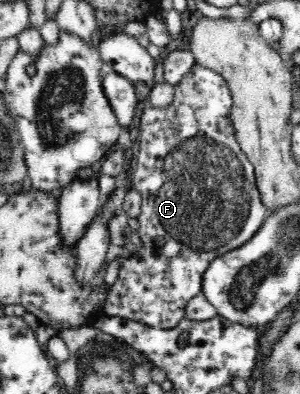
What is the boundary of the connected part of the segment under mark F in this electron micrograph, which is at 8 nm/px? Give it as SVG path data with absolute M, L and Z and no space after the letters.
M198 63L182 77L182 81L178 85L174 85L174 101L170 105L162 107L162 109L154 106L146 106L144 109L140 118L139 133L136 140L132 186L140 192L141 211L137 217L139 221L137 235L142 241L142 247L139 249L134 248L131 256L119 259L121 261L119 275L103 301L102 313L106 316L124 317L127 320L137 321L158 329L174 329L179 321L185 318L185 309L190 298L202 293L202 279L210 262L214 261L215 257L245 244L267 218L268 208L266 208L262 198L260 198L260 192L258 192L255 181L254 166L252 166L248 156L240 148L240 144L234 135L230 109L232 109L232 92L230 92L228 82L224 80L220 73L216 73L213 69L202 67Z

